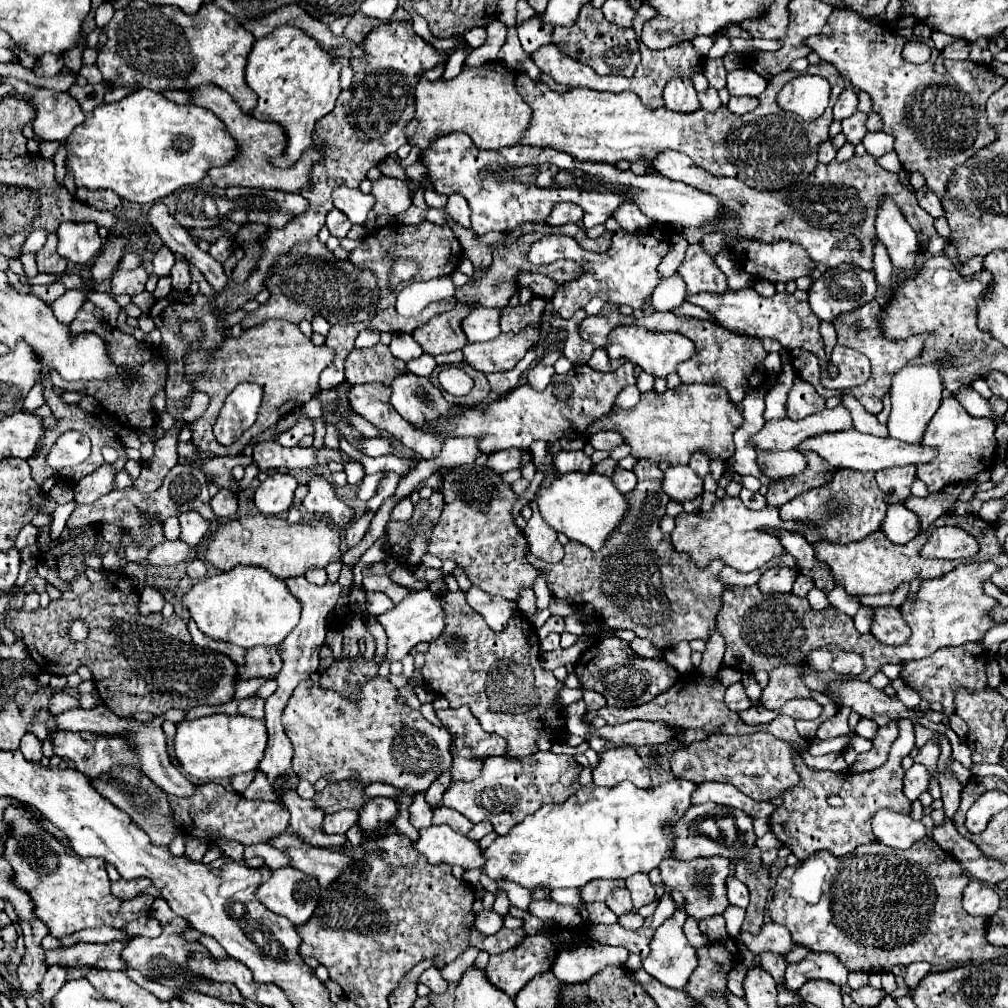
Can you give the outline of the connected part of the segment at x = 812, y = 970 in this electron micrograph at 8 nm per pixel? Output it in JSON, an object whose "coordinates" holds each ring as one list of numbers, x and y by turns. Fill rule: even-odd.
{"coordinates":[[809,952,801,962,797,964,789,964,785,978,787,978,787,986,791,990,799,990,805,982,813,980,813,978,821,978,821,980,829,980,833,984,847,984,847,974,849,970,837,960,837,956,833,954,819,954,819,952]]}

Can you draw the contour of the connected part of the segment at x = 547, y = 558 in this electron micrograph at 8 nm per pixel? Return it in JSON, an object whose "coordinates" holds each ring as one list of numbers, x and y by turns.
{"coordinates":[[531,502,529,506,533,510,533,516,527,520,527,526,523,530,529,550,543,562,559,562,563,558,563,546,557,540,557,532,541,518,537,502]]}

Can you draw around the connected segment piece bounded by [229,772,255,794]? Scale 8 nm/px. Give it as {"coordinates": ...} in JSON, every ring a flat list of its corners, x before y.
{"coordinates":[[251,772,249,776,235,776,235,778,229,778,229,786,235,790,235,792,243,792,247,786,249,786,249,782,253,780,253,776,255,776,255,772]]}

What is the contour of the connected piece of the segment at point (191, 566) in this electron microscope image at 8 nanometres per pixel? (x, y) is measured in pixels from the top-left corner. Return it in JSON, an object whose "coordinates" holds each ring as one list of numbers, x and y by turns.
{"coordinates":[[193,558,189,564,187,564,187,574,193,578,193,580,203,580,207,576,207,568,205,564,199,560,199,558]]}

